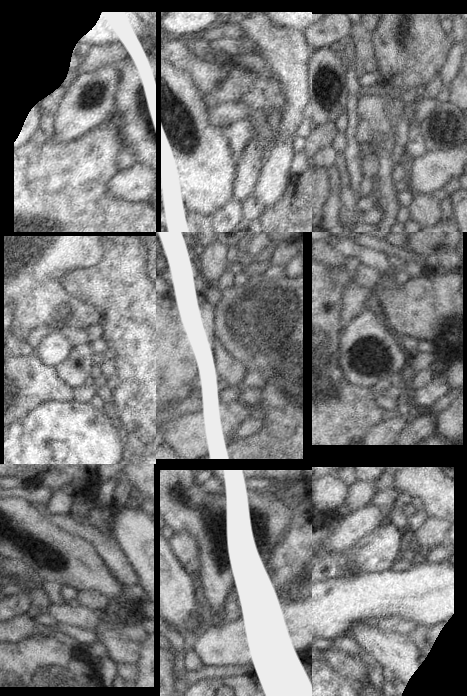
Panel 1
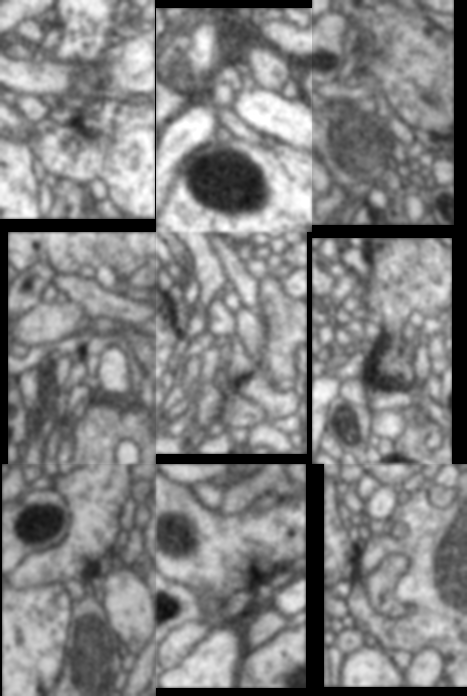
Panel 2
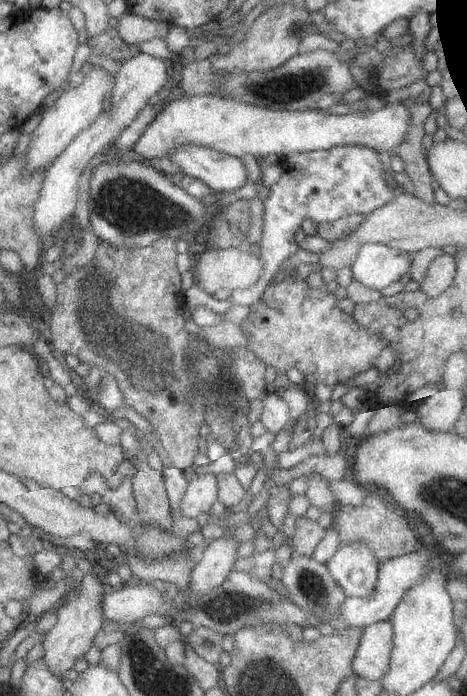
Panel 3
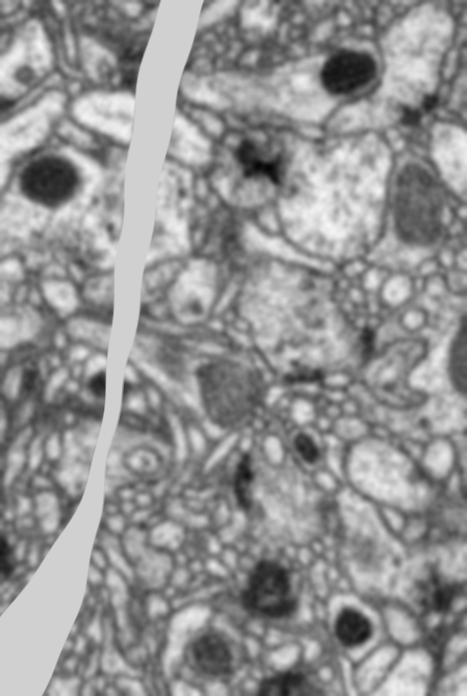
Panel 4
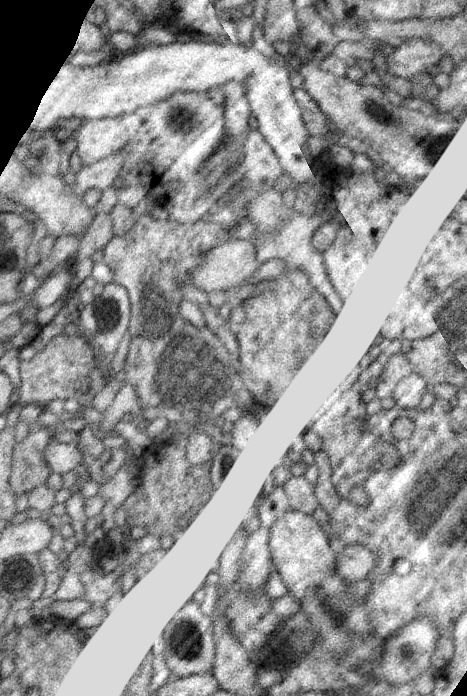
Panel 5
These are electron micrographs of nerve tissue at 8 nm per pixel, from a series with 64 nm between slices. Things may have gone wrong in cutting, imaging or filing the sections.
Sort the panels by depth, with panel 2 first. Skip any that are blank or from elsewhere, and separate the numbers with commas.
2, 4, 5, 1, 3

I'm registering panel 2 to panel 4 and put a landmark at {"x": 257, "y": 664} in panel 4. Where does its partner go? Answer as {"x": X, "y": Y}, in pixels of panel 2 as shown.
{"x": 375, "y": 434}

